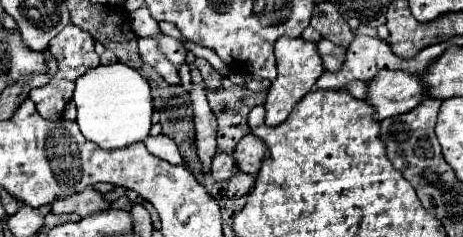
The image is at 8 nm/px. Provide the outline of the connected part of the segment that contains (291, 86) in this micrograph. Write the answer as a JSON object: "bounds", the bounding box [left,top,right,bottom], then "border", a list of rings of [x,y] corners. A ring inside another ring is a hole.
{"bounds":[266,37,324,127],"border":[[[280,37],[274,45],[274,55],[276,55],[276,67],[278,67],[278,77],[272,81],[268,95],[266,95],[266,125],[276,127],[280,123],[284,123],[290,115],[290,111],[294,109],[294,105],[314,87],[316,79],[322,75],[324,67],[322,67],[322,59],[314,47],[314,43],[304,41],[302,37]]]}

